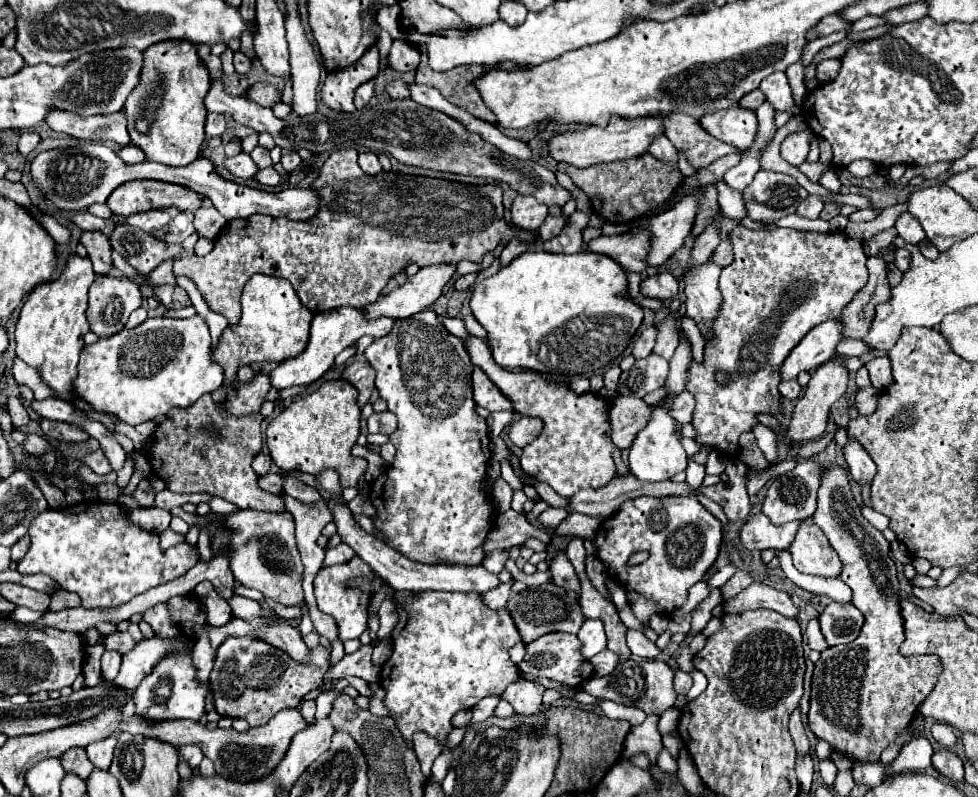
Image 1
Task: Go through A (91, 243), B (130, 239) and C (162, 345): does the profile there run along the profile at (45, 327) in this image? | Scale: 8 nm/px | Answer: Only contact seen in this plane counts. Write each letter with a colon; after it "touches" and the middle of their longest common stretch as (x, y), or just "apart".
A: touches (91, 265)
B: apart
C: touches (76, 372)

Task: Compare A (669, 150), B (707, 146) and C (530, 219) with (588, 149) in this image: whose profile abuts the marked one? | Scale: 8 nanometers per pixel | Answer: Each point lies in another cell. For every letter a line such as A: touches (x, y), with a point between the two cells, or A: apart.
A: touches (651, 141)
B: touches (662, 123)
C: apart

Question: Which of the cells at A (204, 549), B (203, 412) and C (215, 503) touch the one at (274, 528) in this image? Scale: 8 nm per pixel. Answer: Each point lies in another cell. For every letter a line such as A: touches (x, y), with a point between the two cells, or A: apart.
A: touches (207, 534)
B: touches (262, 511)
C: touches (230, 512)

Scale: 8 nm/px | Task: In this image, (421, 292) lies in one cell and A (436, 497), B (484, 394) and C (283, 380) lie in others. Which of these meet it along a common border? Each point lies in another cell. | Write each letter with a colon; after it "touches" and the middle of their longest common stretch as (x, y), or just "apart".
A: touches (412, 314)
B: apart
C: touches (374, 319)

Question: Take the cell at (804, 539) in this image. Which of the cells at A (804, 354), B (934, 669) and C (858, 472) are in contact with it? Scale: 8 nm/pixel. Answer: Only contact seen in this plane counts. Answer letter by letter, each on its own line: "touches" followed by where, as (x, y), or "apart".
A: apart
B: touches (830, 543)
C: apart

